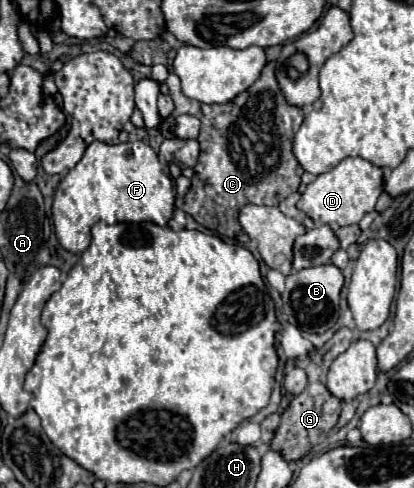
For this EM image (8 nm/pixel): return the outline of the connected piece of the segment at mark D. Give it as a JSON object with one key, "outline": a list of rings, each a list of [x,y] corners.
{"outline":[[[345,158],[331,172],[319,174],[307,190],[301,194],[297,208],[303,210],[315,224],[339,224],[351,226],[375,208],[379,194],[383,192],[383,172],[379,166],[363,158]]]}

